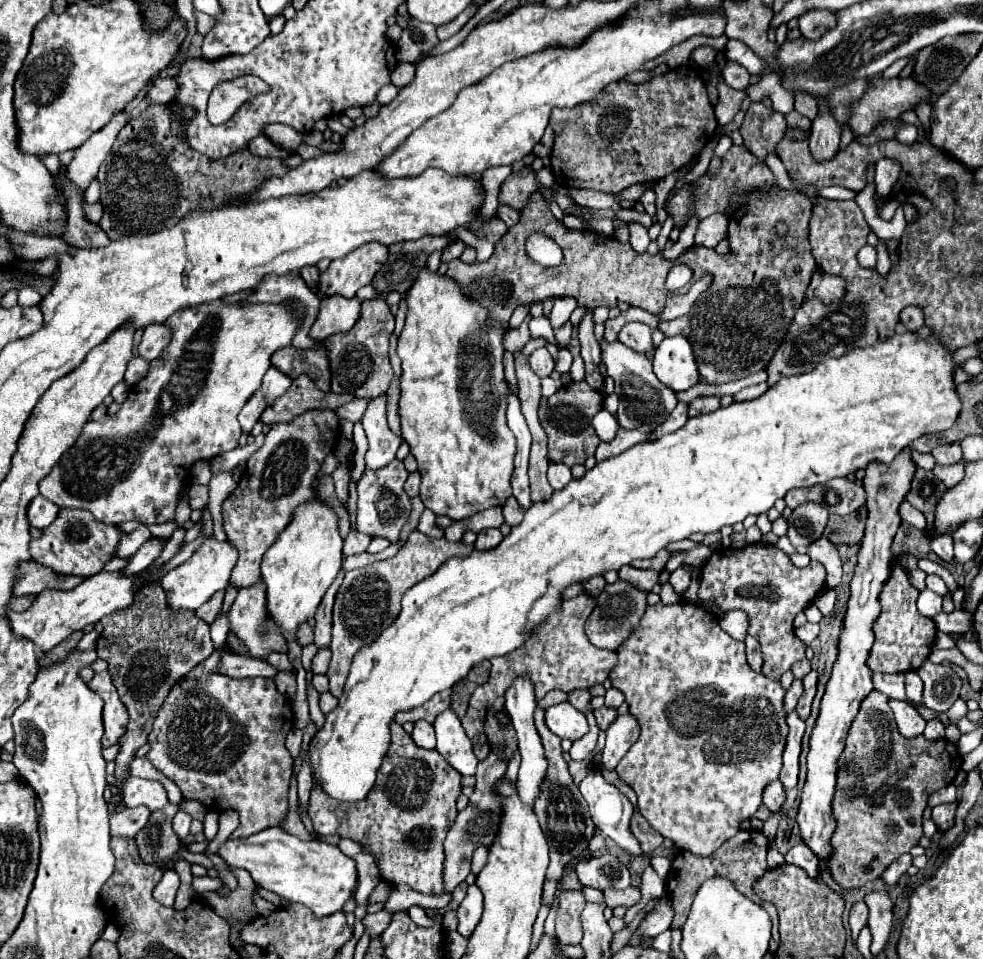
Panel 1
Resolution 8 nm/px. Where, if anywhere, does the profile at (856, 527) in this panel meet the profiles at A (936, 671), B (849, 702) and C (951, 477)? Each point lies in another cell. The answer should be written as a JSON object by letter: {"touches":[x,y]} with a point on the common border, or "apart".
{"A":"apart","B":{"touches":[865,523]},"C":"apart"}

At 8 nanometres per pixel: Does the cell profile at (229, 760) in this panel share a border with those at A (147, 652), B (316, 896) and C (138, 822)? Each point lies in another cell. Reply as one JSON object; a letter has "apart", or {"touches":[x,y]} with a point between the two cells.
{"A":{"touches":[160,707]},"B":{"touches":[261,830]},"C":"apart"}

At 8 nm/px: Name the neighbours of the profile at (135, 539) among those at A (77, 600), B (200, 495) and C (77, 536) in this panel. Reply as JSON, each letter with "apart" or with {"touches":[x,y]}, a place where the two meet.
{"A":{"touches":[140,547]},"B":"apart","C":{"touches":[118,545]}}

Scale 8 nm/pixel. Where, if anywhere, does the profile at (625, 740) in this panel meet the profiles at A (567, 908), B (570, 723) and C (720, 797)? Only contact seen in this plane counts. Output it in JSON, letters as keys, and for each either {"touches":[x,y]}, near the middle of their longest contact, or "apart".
{"A":"apart","B":"apart","C":{"touches":[635,742]}}

